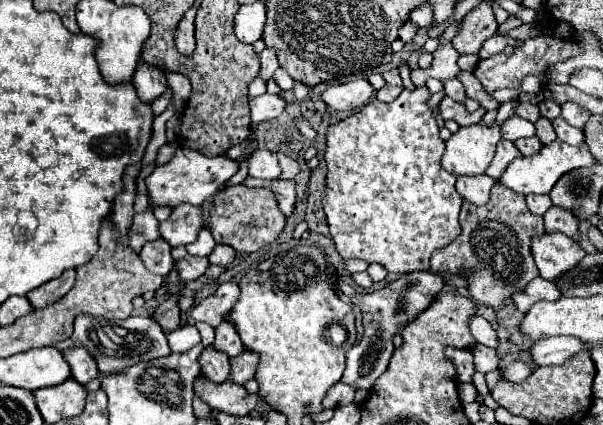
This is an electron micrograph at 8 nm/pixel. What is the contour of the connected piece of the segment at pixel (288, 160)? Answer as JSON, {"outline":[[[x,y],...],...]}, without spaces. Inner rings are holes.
{"outline":[[[283,152],[277,153],[277,155],[279,163],[281,163],[281,177],[279,177],[279,179],[283,179],[283,181],[293,179],[293,177],[299,173],[299,163],[297,163],[297,159],[291,157],[291,155],[285,155]]]}

